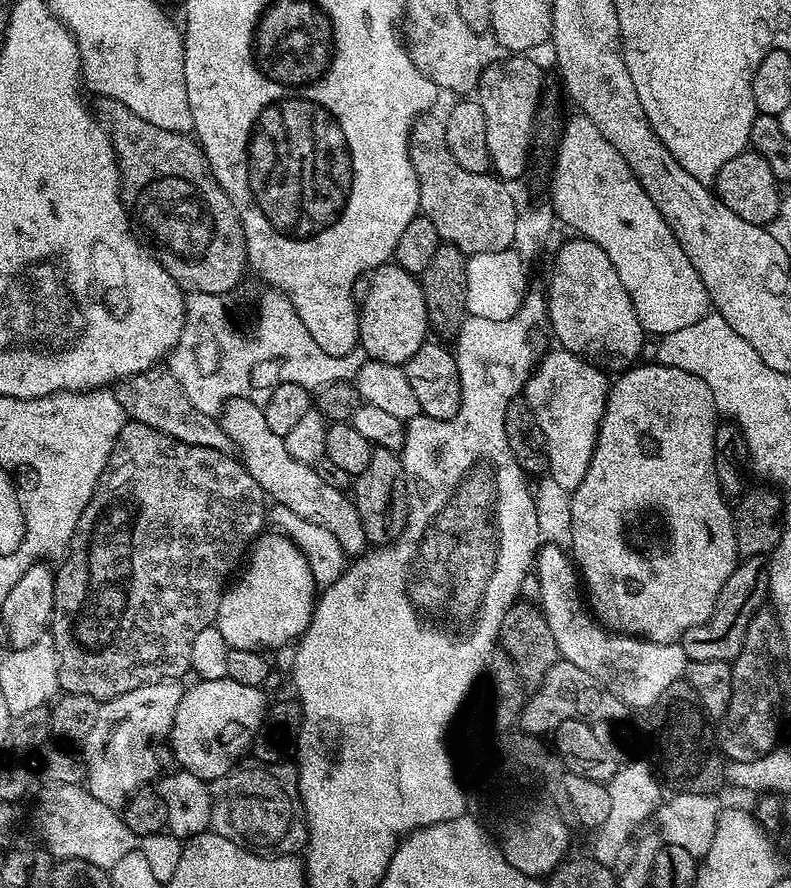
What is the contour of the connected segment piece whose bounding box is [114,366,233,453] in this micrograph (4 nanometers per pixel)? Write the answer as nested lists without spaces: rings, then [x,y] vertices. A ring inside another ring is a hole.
[[[167,367],[148,368],[145,372],[128,376],[115,385],[114,391],[129,421],[150,426],[178,442],[206,446],[219,452],[233,451],[230,438],[226,438],[226,430],[222,430],[219,419],[202,414],[202,410],[198,410],[198,406],[186,398],[182,386],[178,386],[178,378],[174,378]]]

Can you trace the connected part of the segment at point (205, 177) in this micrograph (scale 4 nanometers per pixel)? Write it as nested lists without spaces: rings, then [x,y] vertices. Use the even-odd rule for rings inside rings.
[[[101,96],[95,102],[95,115],[106,125],[112,138],[116,165],[120,171],[120,197],[129,221],[137,229],[144,228],[151,251],[158,257],[166,274],[170,274],[170,278],[174,278],[185,293],[201,292],[227,297],[228,292],[239,286],[244,272],[249,271],[246,238],[230,198],[212,176],[204,149],[191,135],[162,130],[150,122],[142,122],[134,110],[126,110],[126,106],[114,98]]]

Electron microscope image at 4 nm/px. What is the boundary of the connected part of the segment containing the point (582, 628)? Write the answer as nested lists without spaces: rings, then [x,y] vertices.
[[[541,543],[534,561],[534,580],[535,576],[540,583],[538,607],[550,626],[550,634],[554,634],[557,653],[592,674],[602,688],[612,691],[629,709],[648,710],[671,683],[684,679],[689,659],[680,643],[663,644],[641,640],[639,636],[621,636],[596,619],[582,595],[578,569],[563,547]]]

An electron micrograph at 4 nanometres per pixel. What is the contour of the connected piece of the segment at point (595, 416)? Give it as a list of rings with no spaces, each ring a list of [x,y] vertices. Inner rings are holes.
[[[563,350],[552,351],[545,351],[541,356],[524,385],[522,396],[538,418],[542,434],[546,434],[547,475],[564,486],[568,493],[573,493],[582,478],[586,478],[586,470],[590,470],[590,458],[594,454],[604,403],[608,401],[610,380],[603,376],[605,373],[595,363],[584,357]]]

